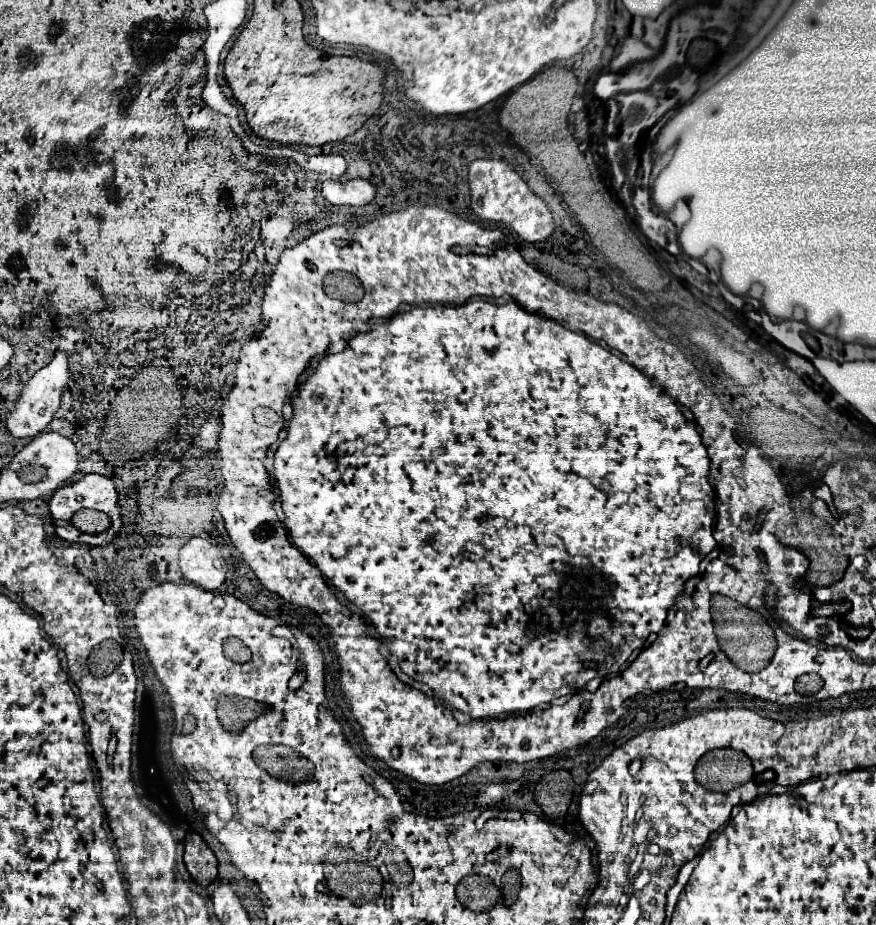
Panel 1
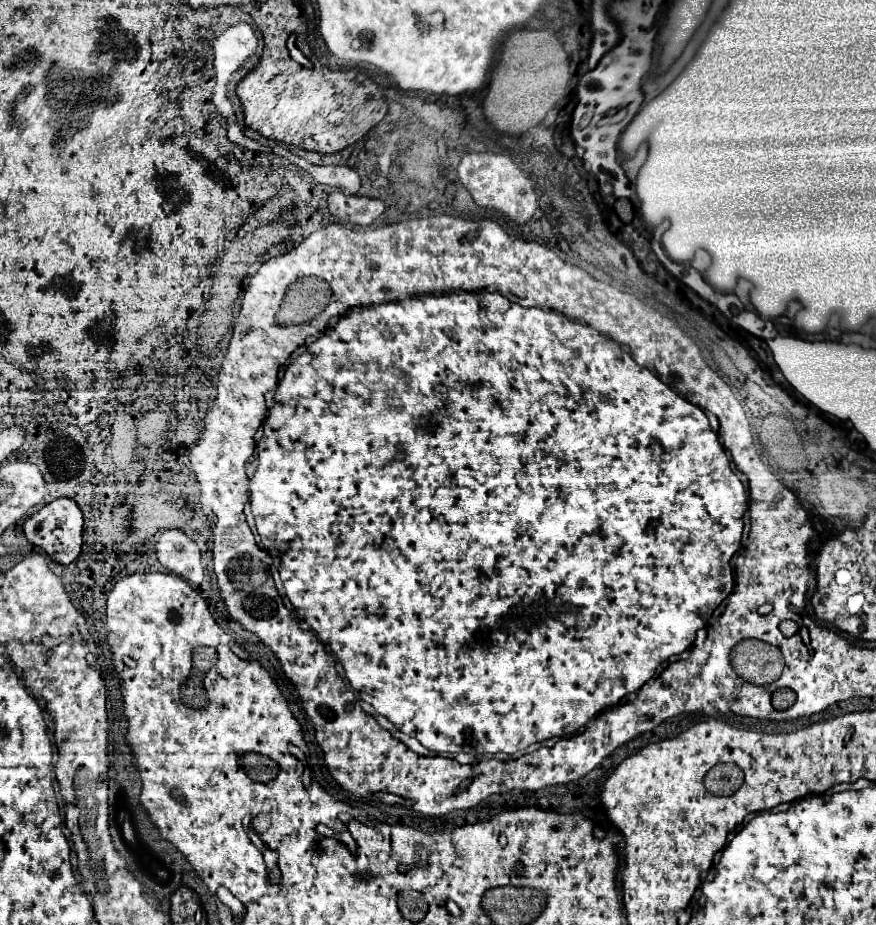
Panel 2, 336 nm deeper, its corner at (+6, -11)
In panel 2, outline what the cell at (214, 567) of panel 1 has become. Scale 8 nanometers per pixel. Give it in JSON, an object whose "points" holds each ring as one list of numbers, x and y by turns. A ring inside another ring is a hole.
{"points":[[178,529,164,531,160,541,156,543,156,553,158,553,158,561,168,571,182,577,184,581,188,581,196,587,204,581,200,549,182,531,178,531]]}

